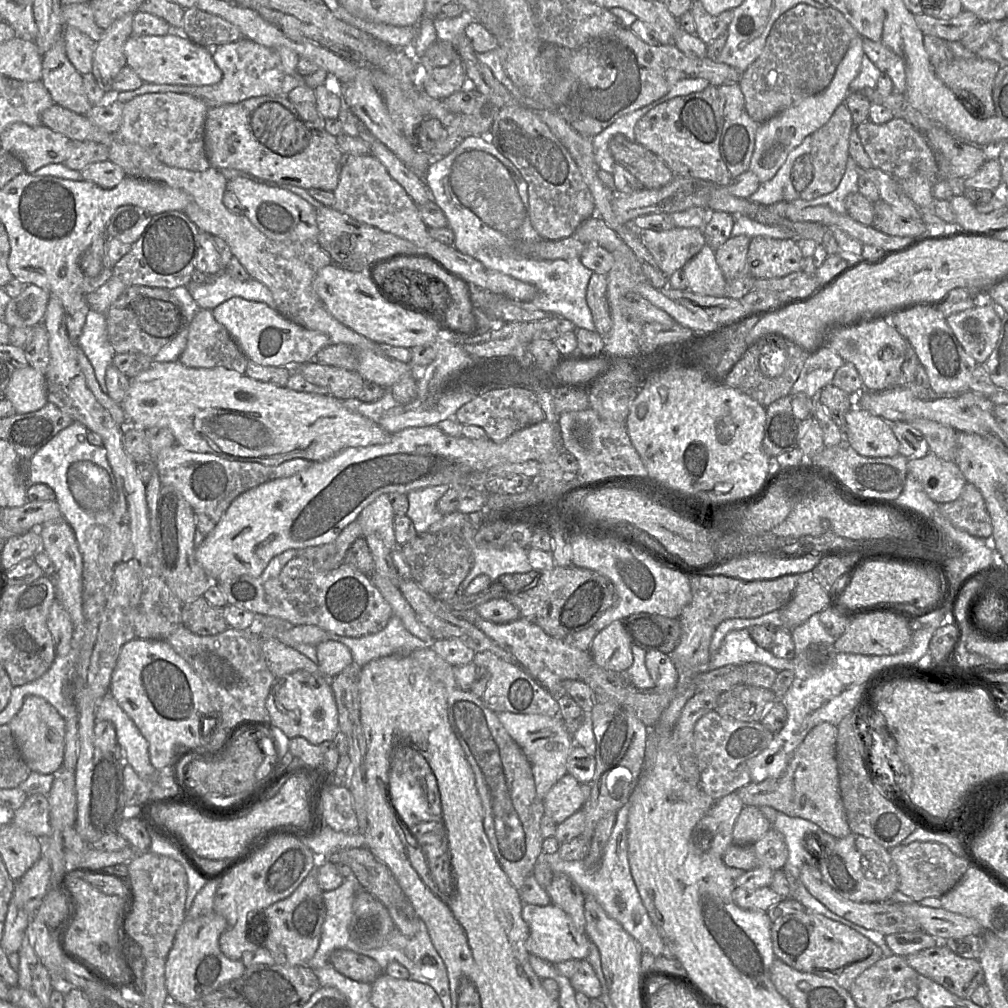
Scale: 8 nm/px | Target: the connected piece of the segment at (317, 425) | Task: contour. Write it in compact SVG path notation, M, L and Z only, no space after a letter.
M180 360L153 363L132 378L122 408L128 419L127 426L134 424L146 430L152 427L168 428L175 436L176 443L186 450L270 466L296 458L323 461L346 448L387 443L393 435L330 394L297 392L224 367L192 368Z

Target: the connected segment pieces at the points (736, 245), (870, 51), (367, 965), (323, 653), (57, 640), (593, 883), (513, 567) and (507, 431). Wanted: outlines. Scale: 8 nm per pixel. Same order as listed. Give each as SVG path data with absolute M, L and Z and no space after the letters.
M745 235L731 236L715 251L715 258L725 279L738 279L747 274L750 239Z
M862 37L862 47L879 70L890 77L894 92L903 94L906 88L906 68L903 58L890 48L867 37Z
M335 949L329 956L329 963L340 974L362 983L372 984L384 973L374 959L348 949Z
M328 640L315 648L320 672L329 680L353 663L350 649L340 642Z
M55 600L47 617L47 627L51 633L57 656L67 657L71 650L73 624L69 613Z
M628 803L618 810L611 835L596 867L586 866L583 860L565 861L557 852L553 854L542 852L541 858L548 863L554 873L569 876L579 886L584 896L591 895L607 915L620 923L625 931L639 942L643 952L651 953L657 958L662 954L665 945L648 915L630 871L627 841L628 812Z
M478 535L476 546L474 546L474 564L466 578L460 584L459 592L464 592L470 583L479 575L487 575L495 581L504 574L527 573L533 570L529 560L527 549L520 546L505 546L504 548L495 548L491 544L478 544Z
M503 387L485 390L485 393L460 407L454 418L462 425L475 425L483 428L489 439L500 443L515 432L545 420L545 413L533 390L521 387Z

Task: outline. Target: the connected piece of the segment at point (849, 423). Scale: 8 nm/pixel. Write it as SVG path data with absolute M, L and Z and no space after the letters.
M853 406L845 416L845 439L865 457L893 457L899 454L899 441L885 419Z

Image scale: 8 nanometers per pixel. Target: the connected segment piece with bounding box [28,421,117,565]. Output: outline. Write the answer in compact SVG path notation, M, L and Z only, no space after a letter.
M73 422L55 435L31 459L29 483L42 483L55 493L63 519L72 528L84 564L97 564L101 551L106 546L106 527L113 517L117 501L116 480L104 447L92 445L87 438L88 429L79 422Z

